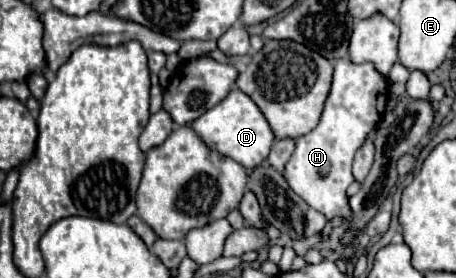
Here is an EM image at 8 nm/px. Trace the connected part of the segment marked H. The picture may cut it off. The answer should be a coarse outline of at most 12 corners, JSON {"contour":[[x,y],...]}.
{"contour":[[335,64],[319,124],[283,176],[327,218],[349,218],[355,152],[379,126],[387,80]]}

